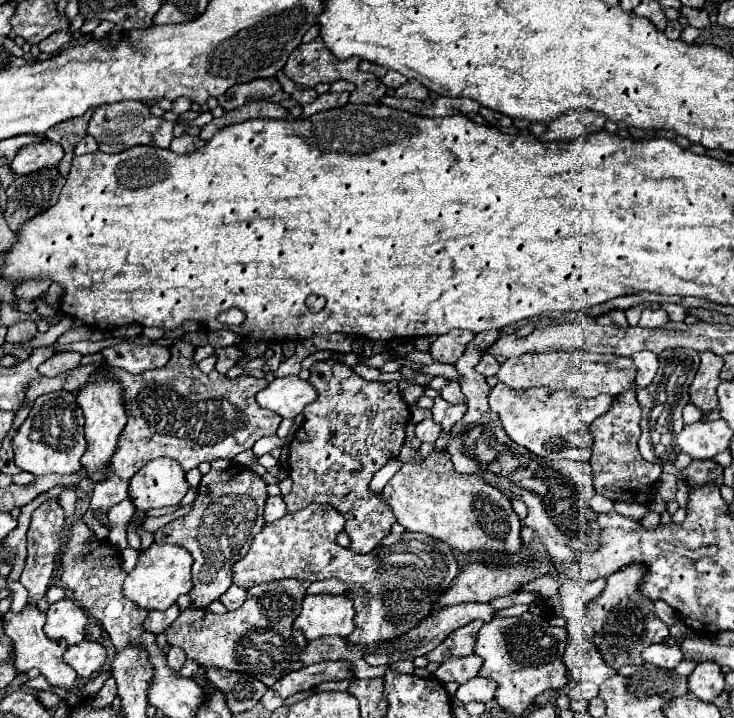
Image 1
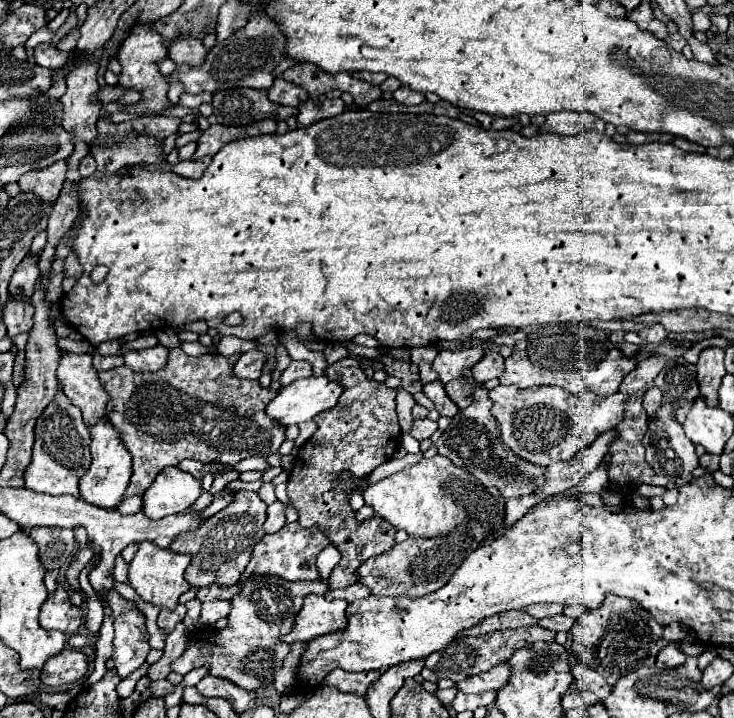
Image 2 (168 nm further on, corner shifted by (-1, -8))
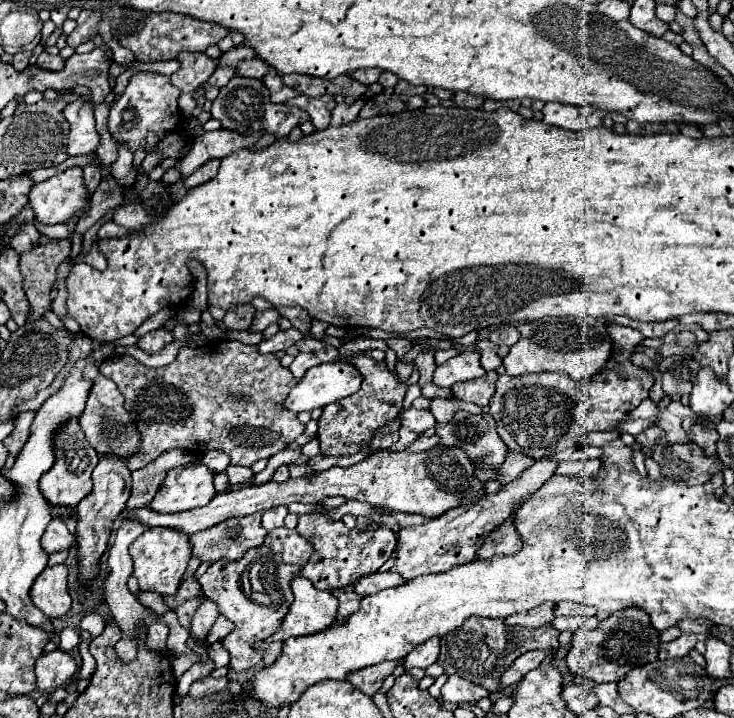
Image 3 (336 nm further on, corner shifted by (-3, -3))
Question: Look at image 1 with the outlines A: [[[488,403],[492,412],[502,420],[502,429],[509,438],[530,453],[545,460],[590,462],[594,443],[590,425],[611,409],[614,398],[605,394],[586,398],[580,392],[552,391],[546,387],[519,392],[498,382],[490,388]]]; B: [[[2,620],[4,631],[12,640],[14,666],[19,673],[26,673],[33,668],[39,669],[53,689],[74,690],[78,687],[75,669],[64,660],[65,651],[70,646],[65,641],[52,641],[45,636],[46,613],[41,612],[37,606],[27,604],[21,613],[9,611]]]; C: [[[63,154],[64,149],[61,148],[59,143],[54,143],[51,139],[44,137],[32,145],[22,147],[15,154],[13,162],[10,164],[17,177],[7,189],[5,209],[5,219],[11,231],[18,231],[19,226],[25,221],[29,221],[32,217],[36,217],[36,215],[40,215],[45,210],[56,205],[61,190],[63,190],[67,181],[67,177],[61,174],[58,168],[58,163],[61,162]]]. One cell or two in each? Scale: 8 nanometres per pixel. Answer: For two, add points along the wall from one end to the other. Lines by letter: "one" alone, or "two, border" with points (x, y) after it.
A: one
B: one
C: two, border (57, 166), (43, 167), (17, 176)

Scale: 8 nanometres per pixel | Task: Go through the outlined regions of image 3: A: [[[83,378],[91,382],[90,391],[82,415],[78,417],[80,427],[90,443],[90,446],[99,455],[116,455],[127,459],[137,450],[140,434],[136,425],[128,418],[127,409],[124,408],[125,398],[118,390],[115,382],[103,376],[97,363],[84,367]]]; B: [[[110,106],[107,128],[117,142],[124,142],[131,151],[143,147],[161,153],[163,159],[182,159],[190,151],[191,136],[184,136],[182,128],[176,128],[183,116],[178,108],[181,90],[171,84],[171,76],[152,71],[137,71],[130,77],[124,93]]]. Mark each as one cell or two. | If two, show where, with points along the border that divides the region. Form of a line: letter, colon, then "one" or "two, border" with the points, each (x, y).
A: one
B: one

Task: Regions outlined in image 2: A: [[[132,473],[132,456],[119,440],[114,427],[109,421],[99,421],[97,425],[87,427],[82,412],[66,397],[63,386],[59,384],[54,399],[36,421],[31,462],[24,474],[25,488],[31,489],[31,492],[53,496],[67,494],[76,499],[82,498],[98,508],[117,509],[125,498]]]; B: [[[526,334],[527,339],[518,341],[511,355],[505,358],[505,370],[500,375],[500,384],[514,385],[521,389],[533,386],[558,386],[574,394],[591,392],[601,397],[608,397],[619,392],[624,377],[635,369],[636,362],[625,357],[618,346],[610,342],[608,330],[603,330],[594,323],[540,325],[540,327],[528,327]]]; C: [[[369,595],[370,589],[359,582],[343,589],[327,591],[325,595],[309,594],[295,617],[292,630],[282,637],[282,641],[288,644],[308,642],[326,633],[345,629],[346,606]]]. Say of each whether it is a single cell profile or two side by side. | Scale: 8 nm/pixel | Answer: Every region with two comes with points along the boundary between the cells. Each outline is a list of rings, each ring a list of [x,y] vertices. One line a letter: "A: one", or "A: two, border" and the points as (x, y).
A: two, border (89, 427), (90, 443), (88, 448), (91, 461), (78, 481), (80, 497)
B: one
C: two, border (325, 595), (328, 599), (342, 598), (349, 603)

